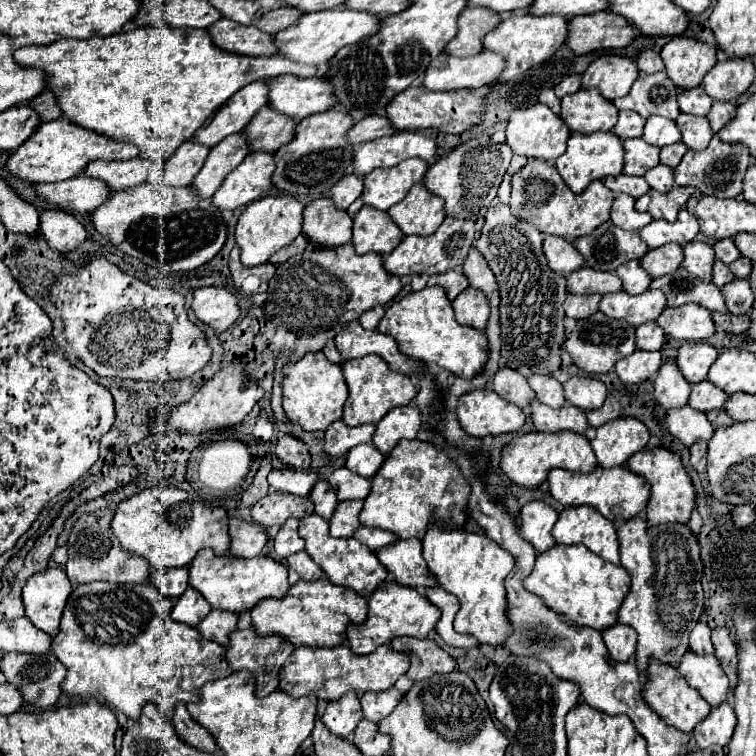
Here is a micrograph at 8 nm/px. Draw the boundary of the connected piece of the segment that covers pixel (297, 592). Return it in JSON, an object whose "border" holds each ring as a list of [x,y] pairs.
{"border":[[[319,578],[315,582],[299,580],[287,592],[283,602],[259,602],[251,610],[253,626],[259,634],[279,634],[295,646],[319,646],[335,648],[345,642],[345,632],[349,624],[363,624],[367,620],[367,600],[347,586],[331,584],[329,578]]]}

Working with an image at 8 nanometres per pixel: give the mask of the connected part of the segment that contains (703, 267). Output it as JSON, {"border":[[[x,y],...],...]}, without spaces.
{"border":[[[693,240],[693,242],[685,244],[683,250],[685,250],[683,268],[687,272],[695,274],[697,278],[703,278],[703,282],[711,282],[711,268],[713,268],[713,262],[715,262],[713,246]]]}

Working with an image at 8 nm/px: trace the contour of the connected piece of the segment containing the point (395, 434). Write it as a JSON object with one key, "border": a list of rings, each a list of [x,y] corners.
{"border":[[[413,404],[395,408],[391,410],[391,414],[387,414],[387,418],[383,418],[383,422],[377,424],[373,444],[375,448],[379,448],[381,454],[387,456],[397,446],[399,440],[403,438],[413,440],[421,430],[421,424],[423,424],[423,414]]]}

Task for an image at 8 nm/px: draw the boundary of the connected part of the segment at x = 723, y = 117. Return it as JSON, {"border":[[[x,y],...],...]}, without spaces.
{"border":[[[713,102],[711,112],[707,114],[711,130],[717,134],[723,126],[727,126],[735,118],[735,104],[731,102]]]}

